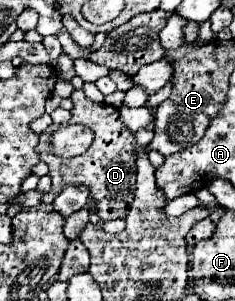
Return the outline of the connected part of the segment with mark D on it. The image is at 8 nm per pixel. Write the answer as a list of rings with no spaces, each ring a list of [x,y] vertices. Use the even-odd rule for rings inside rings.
[[[76,90],[72,94],[74,108],[71,110],[69,124],[84,124],[94,130],[94,144],[90,150],[86,150],[84,156],[78,158],[60,158],[51,152],[42,152],[42,146],[48,145],[50,132],[40,134],[39,144],[36,152],[40,160],[48,164],[50,172],[48,176],[52,178],[52,190],[50,194],[60,194],[66,186],[84,185],[94,188],[92,198],[96,200],[96,212],[102,222],[124,218],[126,210],[130,208],[130,202],[134,200],[134,190],[136,190],[136,138],[134,134],[124,126],[124,122],[118,116],[118,108],[110,104],[96,104],[84,96],[82,90]]]

